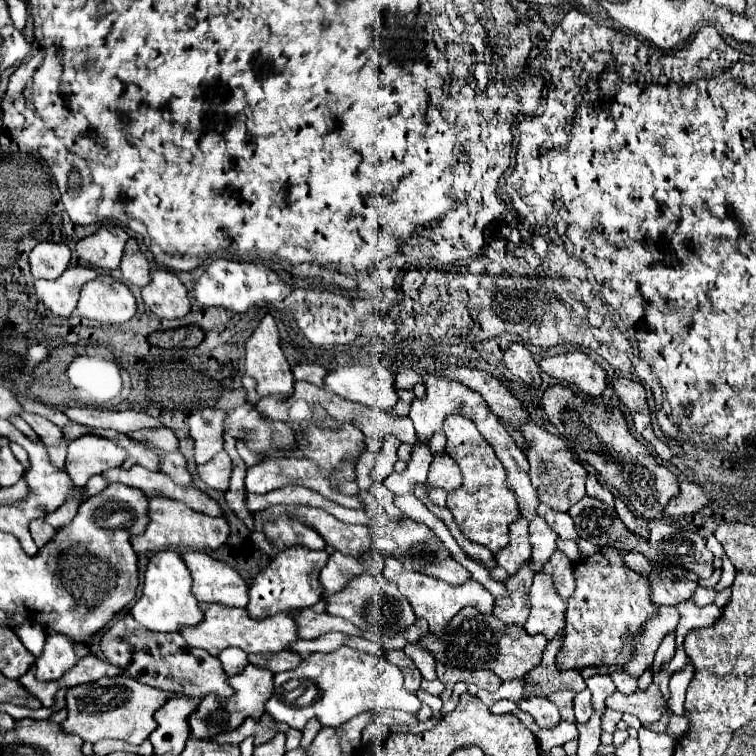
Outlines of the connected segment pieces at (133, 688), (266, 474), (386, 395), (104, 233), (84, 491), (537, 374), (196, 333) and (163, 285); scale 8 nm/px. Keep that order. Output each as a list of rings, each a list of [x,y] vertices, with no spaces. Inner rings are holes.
[[[129,675],[113,679],[99,679],[87,685],[75,685],[67,689],[67,719],[63,721],[63,733],[79,735],[83,741],[97,743],[101,739],[121,739],[133,745],[143,743],[155,729],[153,713],[167,701],[169,693],[143,685]]]
[[[237,439],[237,453],[241,455],[241,459],[247,463],[247,465],[255,465],[248,468],[245,477],[245,489],[249,493],[267,493],[267,491],[273,491],[273,489],[281,489],[281,487],[287,487],[287,485],[303,485],[303,487],[311,487],[313,491],[321,493],[323,497],[343,505],[343,507],[351,507],[351,509],[365,509],[363,503],[361,503],[361,497],[353,495],[353,497],[347,497],[347,495],[341,495],[337,491],[333,491],[333,485],[331,485],[331,477],[323,475],[319,471],[319,467],[311,461],[311,459],[283,459],[283,457],[275,457],[275,459],[265,459],[261,463],[257,464],[259,457],[253,455],[253,451],[243,445],[241,439]]]
[[[379,363],[335,367],[325,377],[325,389],[343,399],[379,409],[391,409],[397,403],[393,375]]]
[[[101,227],[97,233],[81,239],[77,243],[77,253],[83,261],[99,267],[103,271],[113,271],[119,267],[123,247],[129,235],[123,227]]]
[[[93,475],[89,479],[87,485],[85,485],[85,487],[81,487],[79,491],[81,491],[81,495],[83,495],[83,497],[93,497],[93,495],[101,493],[105,487],[107,487],[105,479],[103,479],[101,475]]]
[[[513,343],[503,355],[503,363],[515,377],[525,381],[527,385],[539,385],[541,383],[541,369],[525,345]]]
[[[195,325],[189,327],[179,327],[179,329],[171,329],[171,331],[157,331],[151,333],[147,337],[147,341],[155,347],[163,347],[163,349],[181,349],[181,347],[197,347],[203,341],[203,331]]]
[[[153,271],[151,283],[141,293],[143,303],[161,319],[179,319],[191,311],[187,289],[175,273]]]

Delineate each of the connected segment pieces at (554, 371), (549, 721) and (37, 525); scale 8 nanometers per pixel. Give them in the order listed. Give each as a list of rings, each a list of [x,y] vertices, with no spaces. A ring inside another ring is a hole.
[[[567,351],[547,357],[541,361],[541,369],[559,381],[575,385],[591,397],[601,395],[607,385],[605,369],[583,351]]]
[[[525,697],[519,701],[519,709],[531,713],[539,727],[555,727],[561,721],[559,709],[545,697]]]
[[[45,519],[31,521],[29,531],[31,531],[31,537],[35,539],[35,543],[37,543],[39,547],[43,547],[43,545],[45,545],[53,535],[55,535],[55,529],[53,529]]]

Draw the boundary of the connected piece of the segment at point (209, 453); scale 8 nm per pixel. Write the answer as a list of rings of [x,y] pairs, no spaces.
[[[201,409],[189,417],[189,435],[193,439],[195,463],[203,465],[223,449],[223,413]]]

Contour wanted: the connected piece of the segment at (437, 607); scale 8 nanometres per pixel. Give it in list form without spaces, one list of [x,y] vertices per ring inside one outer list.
[[[393,557],[385,559],[385,573],[383,575],[385,575],[387,581],[397,585],[401,595],[407,597],[407,601],[413,607],[415,617],[425,619],[429,623],[429,631],[433,635],[441,635],[443,627],[447,627],[447,623],[457,615],[457,611],[461,611],[464,607],[476,607],[481,613],[491,613],[493,611],[495,599],[477,581],[467,581],[459,587],[453,587],[453,585],[447,585],[441,579],[427,577],[427,575],[421,575],[421,573],[415,573],[415,571],[405,571],[405,569],[401,569],[401,563]]]

